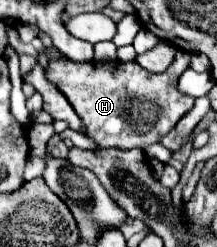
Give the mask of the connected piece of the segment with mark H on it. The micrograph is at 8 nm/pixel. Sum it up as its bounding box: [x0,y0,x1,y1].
[45,50,195,150]

